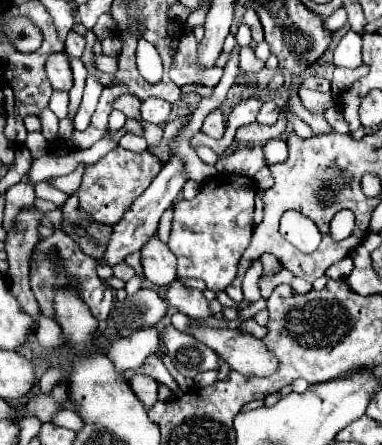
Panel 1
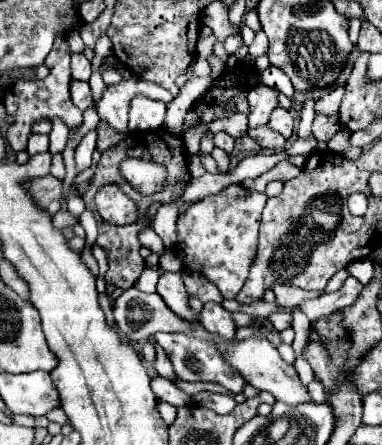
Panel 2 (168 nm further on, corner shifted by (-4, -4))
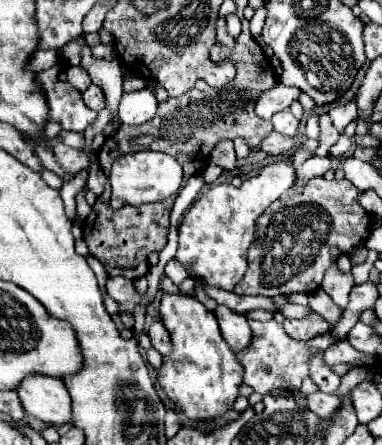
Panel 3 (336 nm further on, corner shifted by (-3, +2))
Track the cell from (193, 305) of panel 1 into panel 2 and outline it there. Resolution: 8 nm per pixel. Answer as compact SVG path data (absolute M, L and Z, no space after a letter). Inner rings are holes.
M205 303L201 313L199 313L199 321L207 327L207 331L211 333L219 333L225 339L235 337L235 323L231 319L231 313L225 311L219 303Z

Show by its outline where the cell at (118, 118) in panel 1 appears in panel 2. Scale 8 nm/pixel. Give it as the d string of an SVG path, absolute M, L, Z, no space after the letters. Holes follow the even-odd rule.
M137 95L131 101L131 111L129 111L129 129L139 129L139 131L151 131L159 129L165 119L167 105L163 101L153 101L143 95Z

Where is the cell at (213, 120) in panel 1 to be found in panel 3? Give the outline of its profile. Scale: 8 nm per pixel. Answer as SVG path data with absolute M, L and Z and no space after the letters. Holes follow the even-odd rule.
M220 141L210 153L210 161L216 163L218 167L222 167L224 171L234 171L236 169L236 153L234 153L232 141Z

